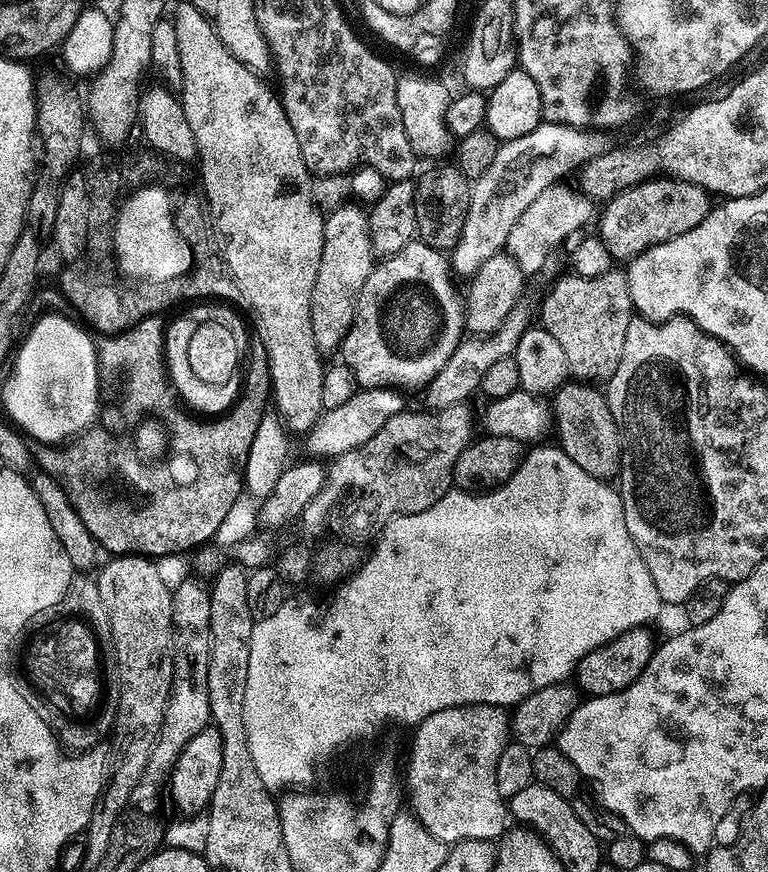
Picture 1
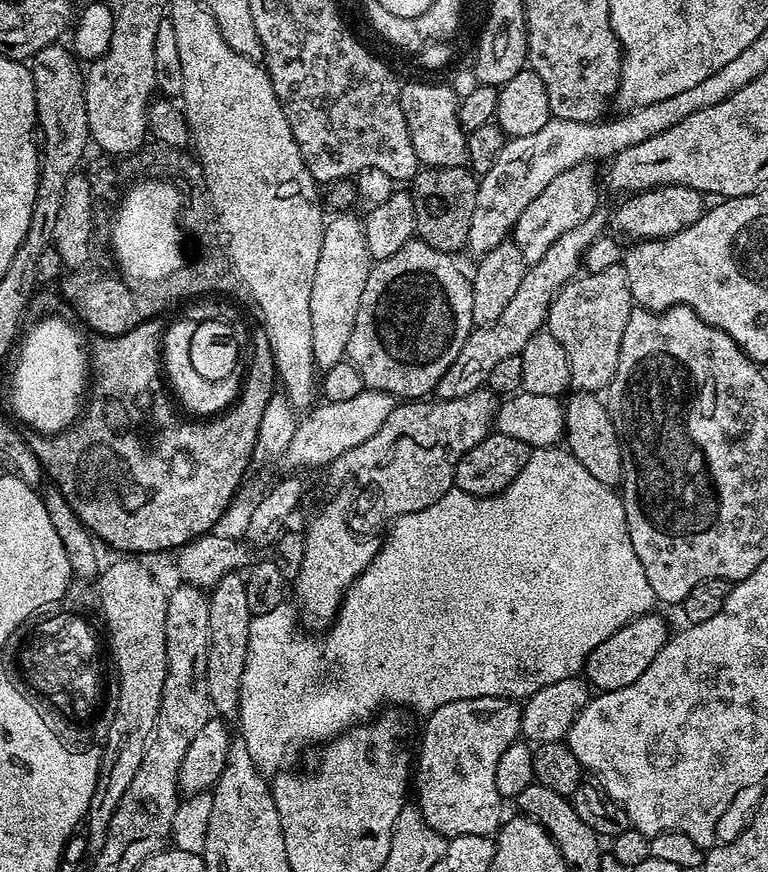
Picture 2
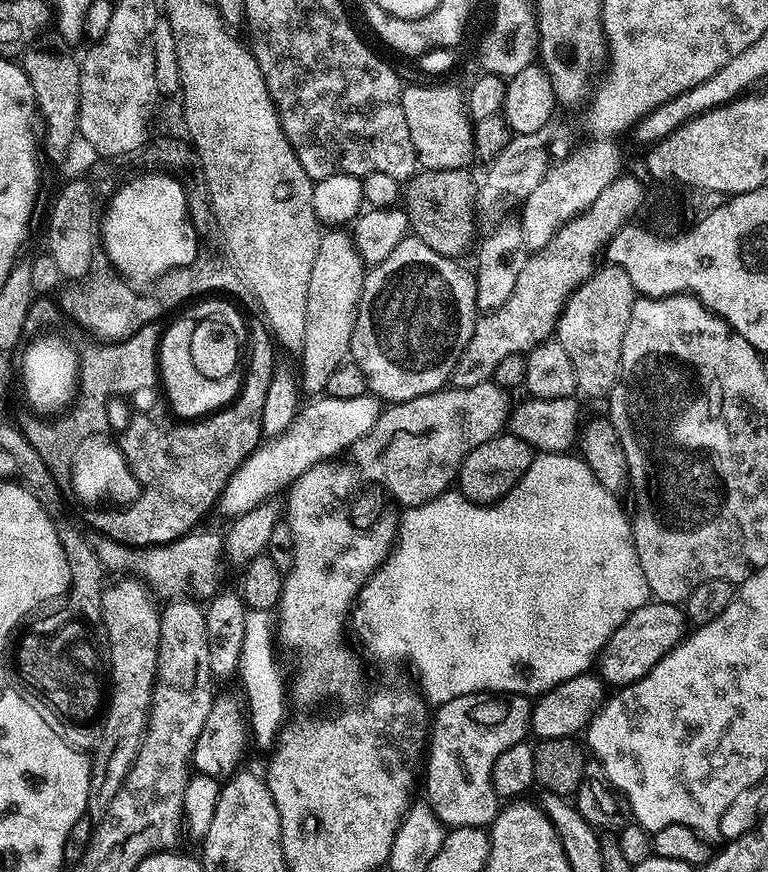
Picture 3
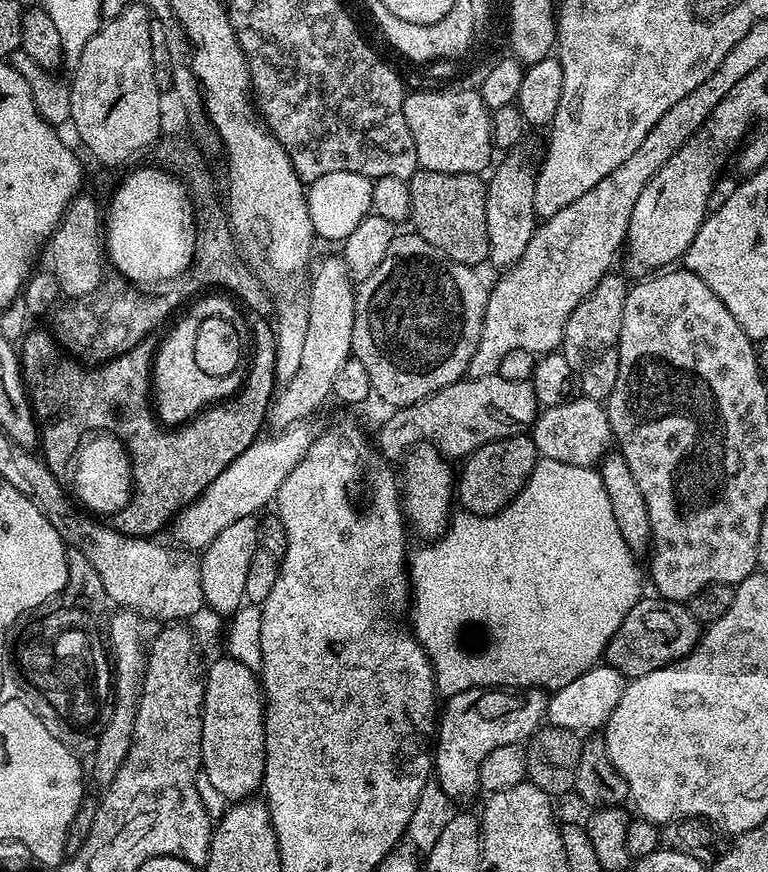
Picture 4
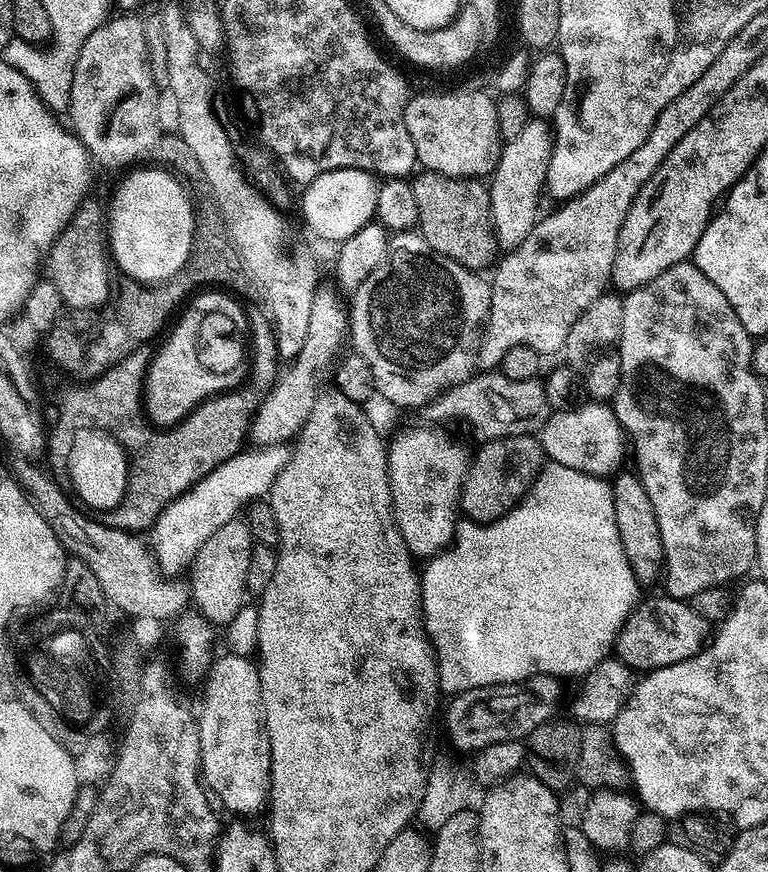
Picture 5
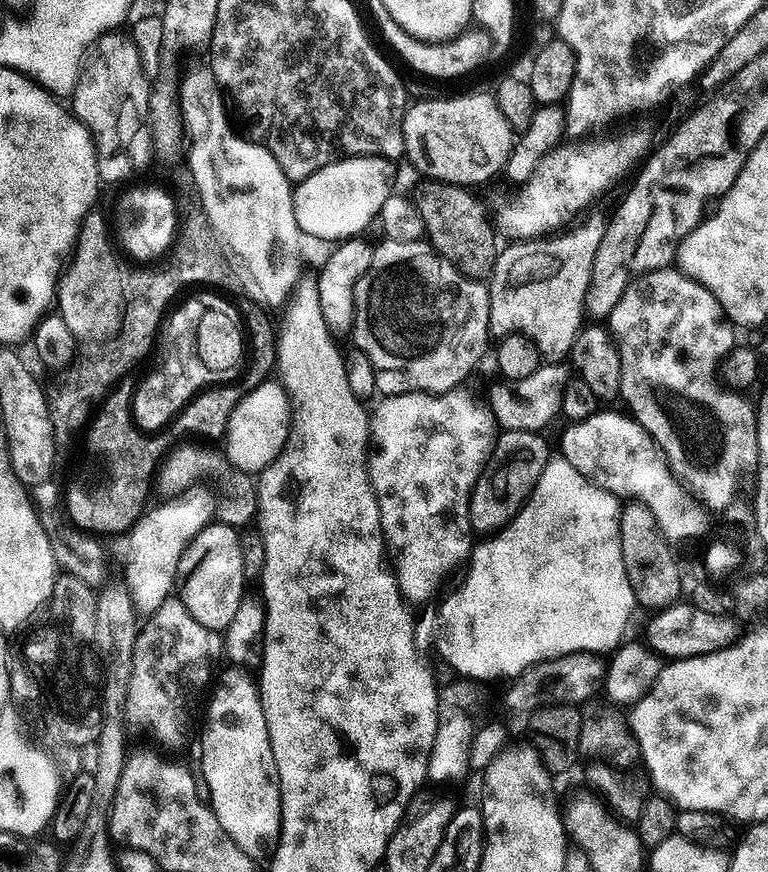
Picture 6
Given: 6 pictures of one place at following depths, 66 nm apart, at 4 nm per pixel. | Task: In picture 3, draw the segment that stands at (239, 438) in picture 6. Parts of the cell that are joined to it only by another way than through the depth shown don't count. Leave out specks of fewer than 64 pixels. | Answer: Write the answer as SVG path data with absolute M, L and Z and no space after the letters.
M344 230L325 231L318 242L318 254L314 254L314 270L310 270L310 286L306 290L306 334L298 361L305 393L323 393L330 374L349 359L365 275L366 265L351 235Z

